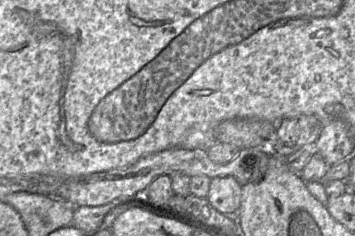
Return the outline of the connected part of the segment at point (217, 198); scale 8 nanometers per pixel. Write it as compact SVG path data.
M231 176L212 178L206 198L222 214L232 213L239 209L242 187Z

